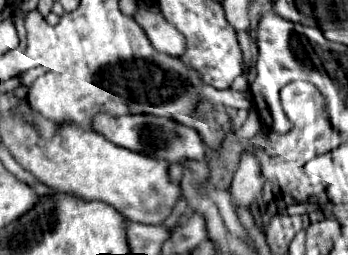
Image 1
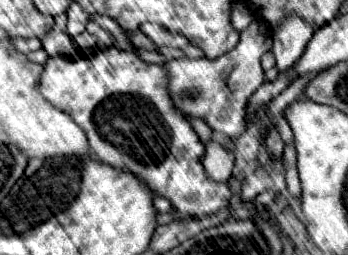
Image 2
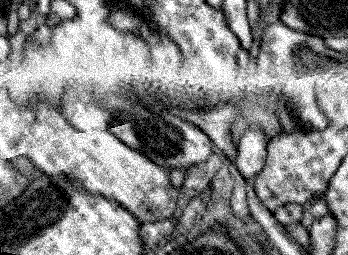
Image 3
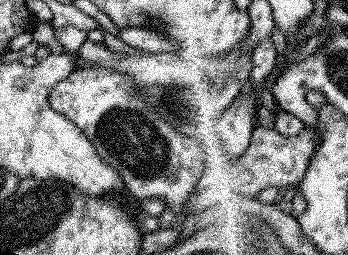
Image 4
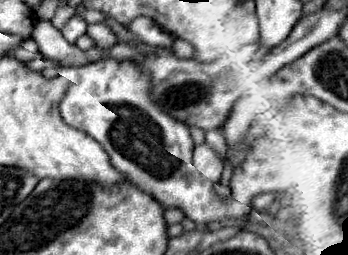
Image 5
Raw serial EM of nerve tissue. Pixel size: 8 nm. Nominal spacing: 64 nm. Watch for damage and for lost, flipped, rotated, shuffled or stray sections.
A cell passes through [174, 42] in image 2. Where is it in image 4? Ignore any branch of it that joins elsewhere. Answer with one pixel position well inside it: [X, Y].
[148, 40]

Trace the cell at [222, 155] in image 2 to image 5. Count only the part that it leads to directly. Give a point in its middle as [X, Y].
[208, 166]

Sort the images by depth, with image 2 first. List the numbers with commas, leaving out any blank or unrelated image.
2, 5, 4, 3, 1

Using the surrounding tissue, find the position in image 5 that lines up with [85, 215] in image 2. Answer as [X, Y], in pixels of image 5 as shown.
[100, 231]

